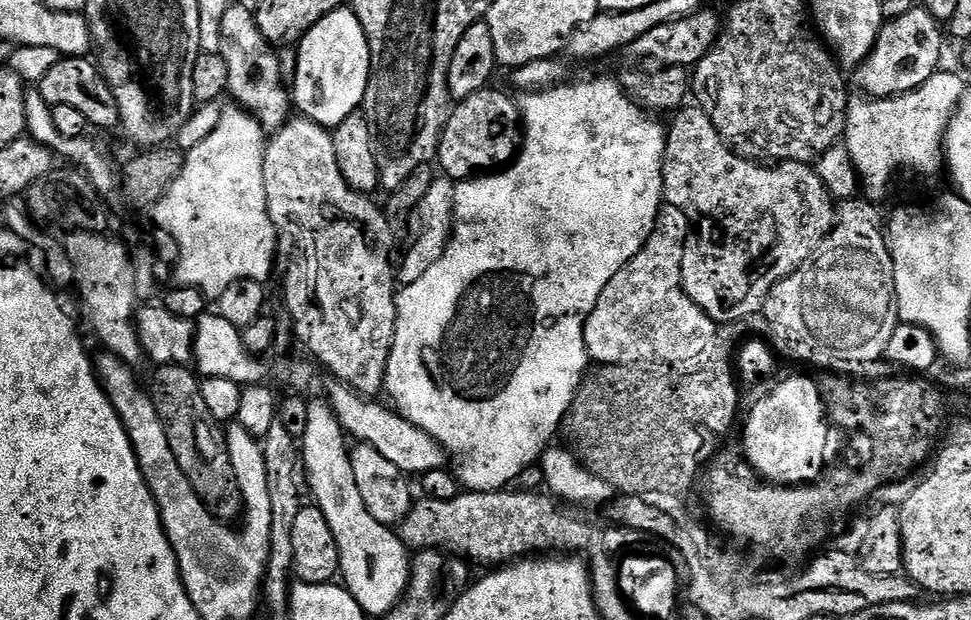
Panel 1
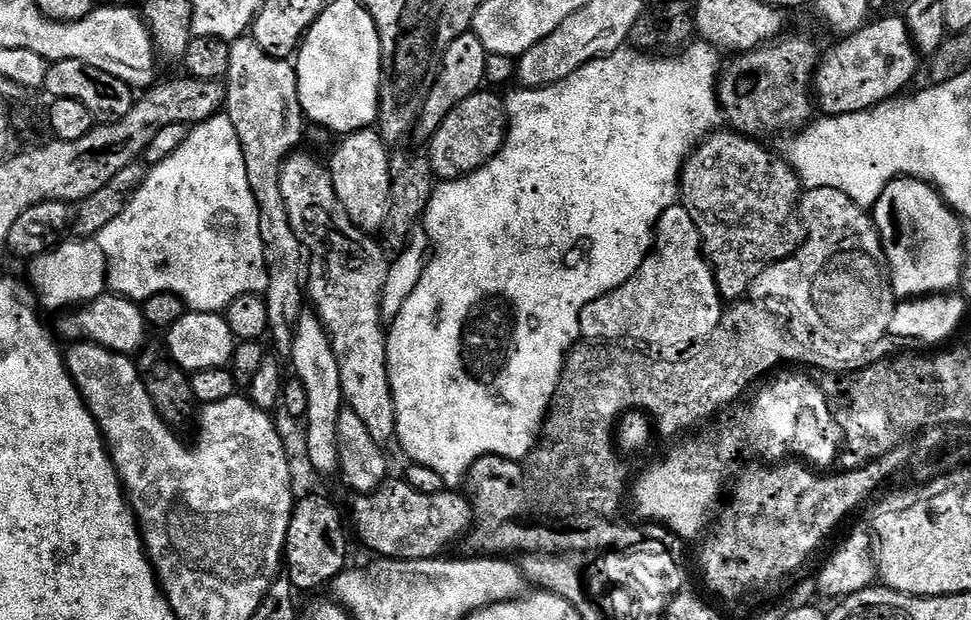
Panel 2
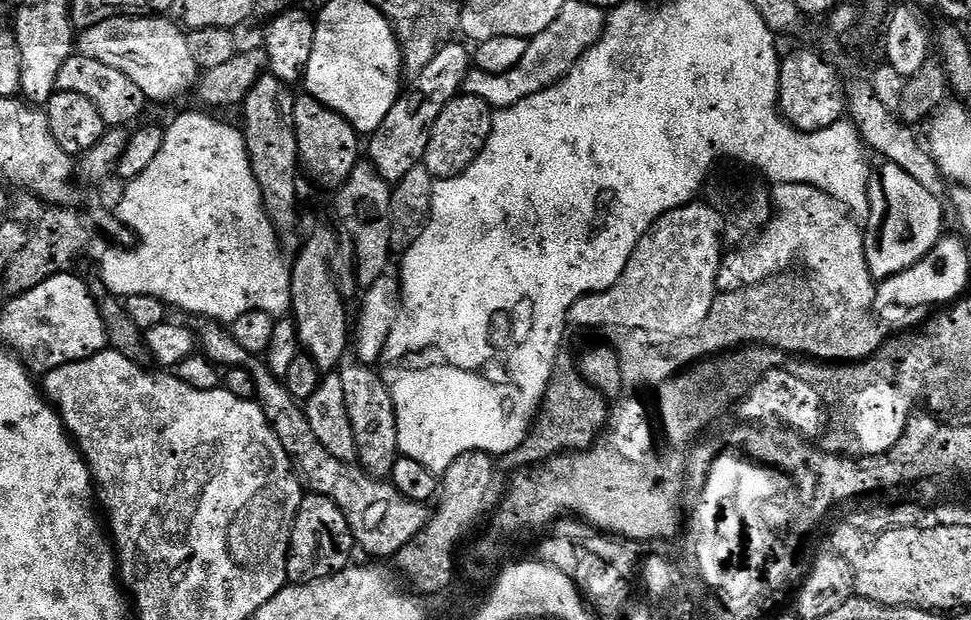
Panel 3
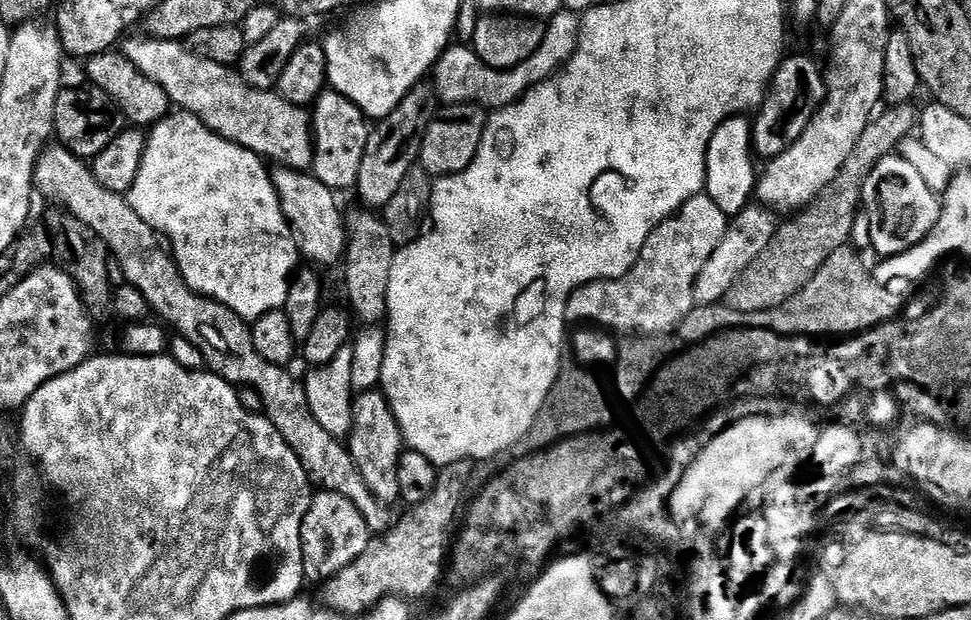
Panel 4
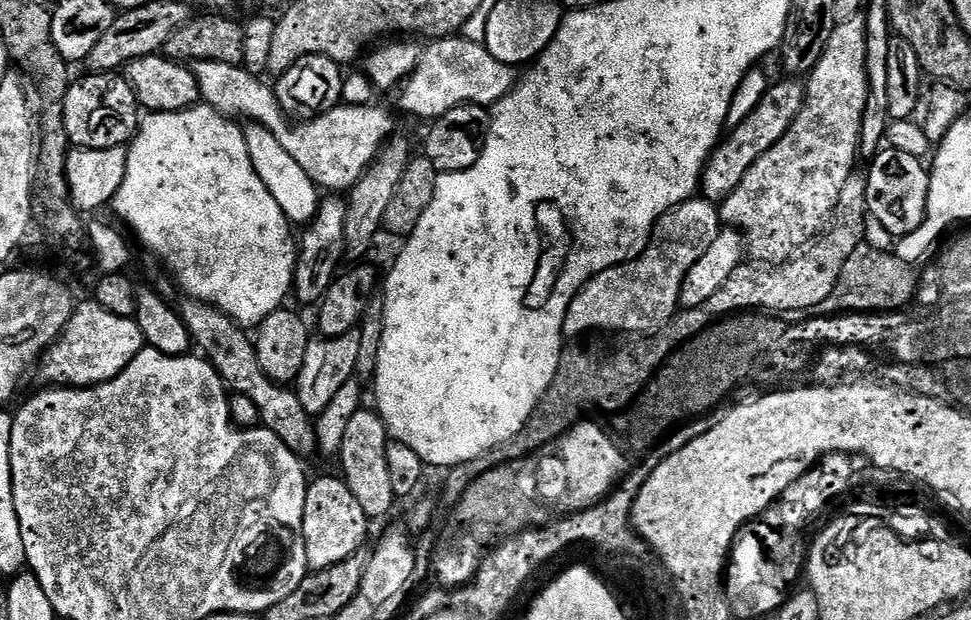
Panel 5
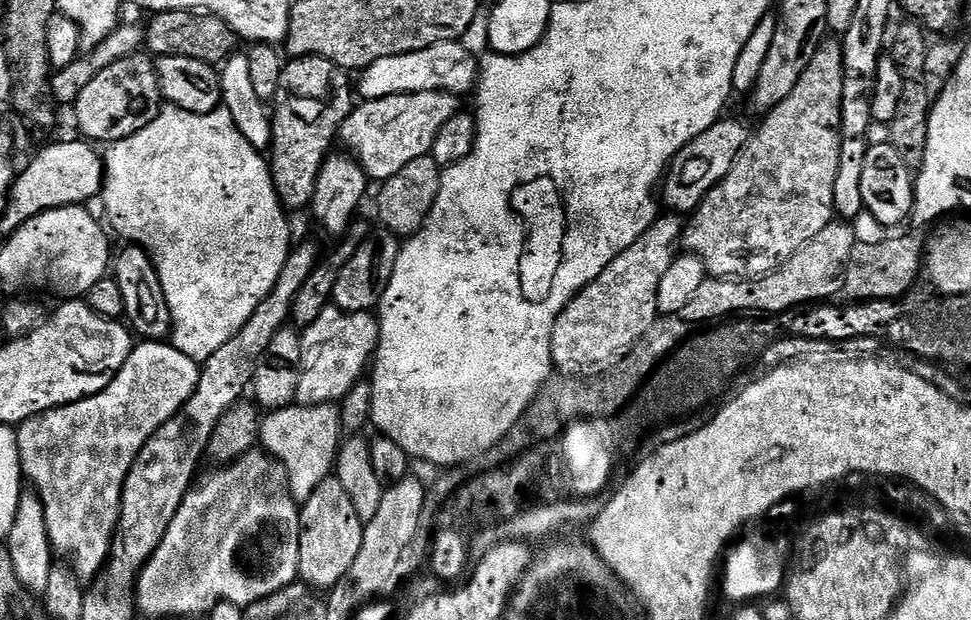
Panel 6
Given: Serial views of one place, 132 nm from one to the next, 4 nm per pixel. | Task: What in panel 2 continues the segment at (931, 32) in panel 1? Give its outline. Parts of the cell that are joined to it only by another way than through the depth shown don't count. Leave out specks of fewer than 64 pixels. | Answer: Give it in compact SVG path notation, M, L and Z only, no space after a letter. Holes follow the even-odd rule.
M899 15L885 20L873 19L852 35L843 37L828 53L819 57L814 77L814 100L825 112L825 117L835 118L865 112L884 100L903 93L916 76L918 53L912 44L908 28Z

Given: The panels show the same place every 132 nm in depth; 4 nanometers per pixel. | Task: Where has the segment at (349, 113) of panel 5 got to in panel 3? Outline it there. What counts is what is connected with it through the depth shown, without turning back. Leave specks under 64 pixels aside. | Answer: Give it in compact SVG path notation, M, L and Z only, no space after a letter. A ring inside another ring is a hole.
M160 14L151 16L115 16L106 22L98 22L98 26L83 29L78 36L79 55L94 58L98 62L106 62L106 66L114 66L114 70L122 70L130 82L142 90L145 101L176 100L198 84L198 69L190 54L190 46L185 29L179 23L171 24L168 18Z

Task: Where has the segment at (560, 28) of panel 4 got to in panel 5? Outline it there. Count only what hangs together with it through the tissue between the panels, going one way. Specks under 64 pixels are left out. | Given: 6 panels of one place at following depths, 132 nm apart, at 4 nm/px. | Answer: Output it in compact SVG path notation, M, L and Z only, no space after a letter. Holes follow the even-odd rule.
M440 38L429 44L432 45L421 51L416 69L399 89L400 108L412 116L431 122L463 104L491 106L516 87L517 69L498 62L483 44L463 38Z

